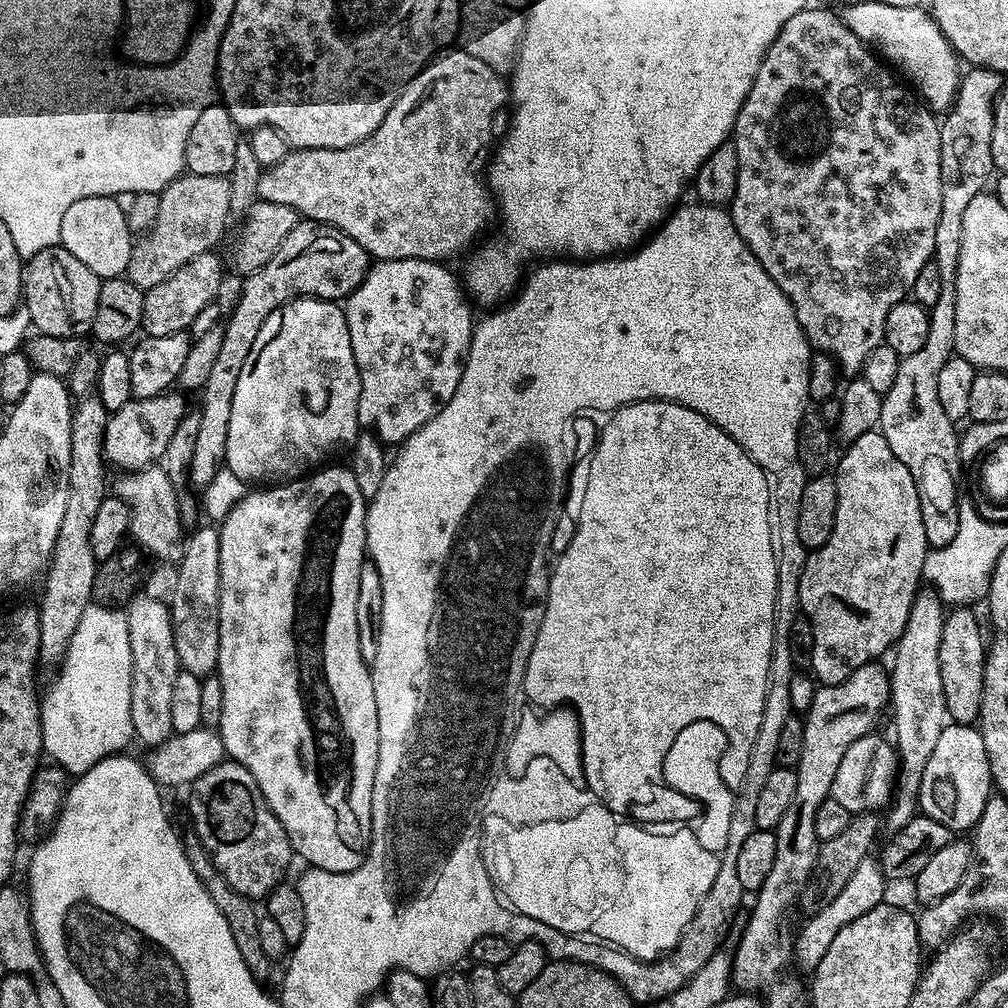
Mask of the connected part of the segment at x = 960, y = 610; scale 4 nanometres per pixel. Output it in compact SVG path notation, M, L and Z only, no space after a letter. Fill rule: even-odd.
M953 607L945 615L942 626L942 642L938 646L938 670L942 670L942 690L946 694L948 715L957 724L975 725L980 719L982 690L984 689L984 657L986 636L980 633L980 620L972 613L971 607Z

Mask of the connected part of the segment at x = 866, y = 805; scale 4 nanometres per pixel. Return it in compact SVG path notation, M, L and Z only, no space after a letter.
M877 734L858 738L850 750L846 750L842 762L838 765L838 774L834 774L834 786L830 799L846 806L849 814L887 809L896 787L898 775L898 753L891 743L888 744Z

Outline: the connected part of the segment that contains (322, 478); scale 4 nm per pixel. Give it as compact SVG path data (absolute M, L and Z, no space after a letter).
M321 467L311 474L305 474L295 480L281 482L275 486L264 486L259 490L252 490L234 506L228 517L219 525L220 533L220 621L218 622L218 662L216 663L215 675L219 676L222 682L222 718L218 725L218 731L224 743L225 753L237 764L246 766L250 774L254 774L254 782L258 782L258 790L266 798L270 810L282 822L282 826L288 831L292 838L292 851L297 857L300 856L305 861L305 865L330 870L331 872L349 872L360 867L364 857L368 854L368 843L372 837L372 791L374 790L374 774L378 766L378 706L374 702L374 682L370 666L362 658L362 650L358 646L358 617L356 602L358 602L358 574L360 567L364 565L366 559L366 545L364 542L364 514L366 511L366 501L362 490L358 490L358 482L354 482L354 474L351 467L328 468Z

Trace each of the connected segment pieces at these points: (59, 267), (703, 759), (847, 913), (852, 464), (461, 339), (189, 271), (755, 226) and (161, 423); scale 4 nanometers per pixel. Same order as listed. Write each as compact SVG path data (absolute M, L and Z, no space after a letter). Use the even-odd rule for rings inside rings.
M57 246L40 250L38 254L27 257L24 264L24 291L22 306L30 314L31 327L41 336L57 336L58 338L84 338L92 331L94 314L98 314L98 294L102 280L80 262L70 251Z
M716 729L712 734L704 734L706 740L690 740L688 756L680 756L680 788L683 796L698 801L704 807L704 826L697 831L699 841L706 850L720 854L728 844L730 819L734 810L735 791L721 776L728 739Z
M872 854L862 858L862 862L858 863L858 868L854 871L854 876L835 895L834 900L826 904L820 911L811 913L807 917L808 921L798 928L794 936L795 967L800 967L805 974L815 972L818 962L822 962L826 950L830 950L830 942L834 942L834 937L839 932L846 926L850 926L850 922L862 918L862 914L874 910L874 906L885 903L884 887L886 887L886 881L883 872L880 871L879 859Z
M873 430L862 434L856 440L849 443L844 449L844 457L840 460L840 465L834 468L836 485L838 486L838 514L834 522L834 530L830 530L830 538L821 548L809 551L808 561L802 570L802 578L800 579L800 611L808 617L808 628L810 629L810 639L812 641L812 663L811 671L814 673L815 679L821 685L837 684L846 678L850 678L850 674L854 674L854 670L858 670L863 664L873 663L884 651L891 649L896 641L900 639L900 635L904 633L904 627L908 621L910 614L910 606L914 602L918 589L922 584L923 562L929 552L928 539L926 538L926 529L922 526L922 506L918 498L918 490L914 478L910 474L910 470L906 470L906 466L902 466L902 462L898 462L898 458L894 458L894 450L890 450L890 446L886 442L886 438L879 432Z
M418 258L376 260L369 267L364 281L349 294L348 299L342 304L346 326L350 330L350 346L354 350L354 362L358 366L358 374L360 375L360 397L358 398L358 418L356 421L360 423L361 429L374 433L379 438L380 443L385 446L403 444L418 429L426 426L426 422L435 418L448 405L450 398L454 398L454 390L458 390L458 382L464 373L464 362L468 359L474 327L474 319L472 320L473 305L470 303L469 297L462 291L461 281L459 284L455 274L444 267L448 266L434 260L419 260Z
M215 251L198 254L198 258L174 270L170 278L145 291L142 328L147 335L161 336L191 329L198 314L217 299L220 283L224 280L224 264L216 255Z
M809 6L794 14L794 18L782 26L778 38L774 38L754 78L754 86L750 86L750 94L746 94L740 113L736 116L734 143L738 158L737 189L730 203L734 226L746 246L756 255L757 262L772 275L782 294L786 294L809 344L817 353L832 357L836 367L844 374L859 373L871 352L884 344L886 314L890 314L892 307L911 293L914 278L918 278L918 270L922 270L922 266L932 260L934 226L938 226L938 214L942 214L941 121L927 104L917 99L911 91L908 93L903 86L881 63L877 53L844 25L837 13L835 16L824 8Z
M169 390L163 396L154 398L128 400L126 406L109 415L104 431L105 461L124 472L137 472L139 468L155 465L163 457L166 442L174 438L174 430L178 430L185 415L184 400L176 390Z

